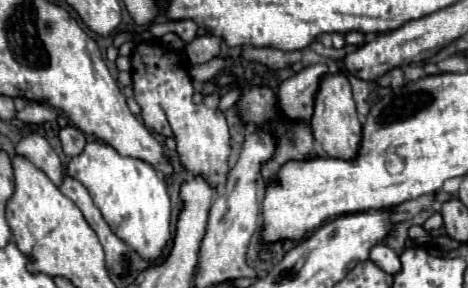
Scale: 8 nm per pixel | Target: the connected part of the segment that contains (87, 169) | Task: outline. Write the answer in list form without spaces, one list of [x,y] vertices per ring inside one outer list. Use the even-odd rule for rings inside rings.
[[[90,140],[86,148],[82,150],[82,154],[70,160],[68,176],[80,180],[86,186],[96,208],[102,212],[104,220],[108,222],[108,226],[120,240],[124,240],[144,260],[154,260],[160,256],[160,252],[170,240],[170,196],[168,196],[164,176],[152,164],[138,160],[138,158],[124,158],[110,144],[100,142],[100,140]]]

